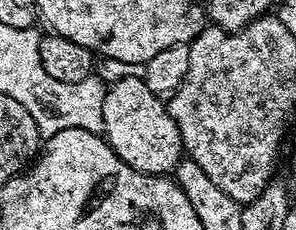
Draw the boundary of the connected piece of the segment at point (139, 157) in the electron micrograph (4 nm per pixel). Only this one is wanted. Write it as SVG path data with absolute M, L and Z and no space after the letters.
M124 78L108 86L103 103L103 136L110 147L135 171L150 175L169 175L176 170L177 164L183 159L183 146L179 127L173 125L173 120L167 115L167 105L164 100L158 99L155 94L149 92L149 88L143 84L142 78Z

